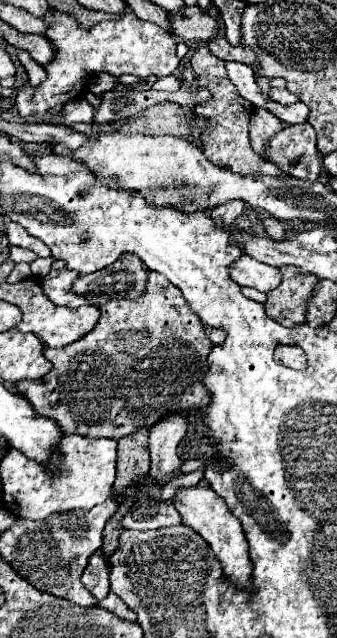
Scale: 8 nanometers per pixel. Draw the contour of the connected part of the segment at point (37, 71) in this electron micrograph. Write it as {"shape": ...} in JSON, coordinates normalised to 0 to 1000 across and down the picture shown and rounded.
{"shape":[[[50,77],[50,86],[56,86],[56,96],[62,96],[62,102],[74,105],[74,111],[80,111],[80,118],[86,118],[92,133],[116,133],[116,130],[139,121],[139,114],[128,111],[128,105],[110,102],[110,99],[104,99],[74,80],[62,80],[62,77]]]}

